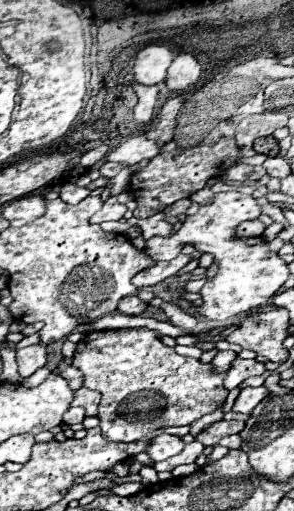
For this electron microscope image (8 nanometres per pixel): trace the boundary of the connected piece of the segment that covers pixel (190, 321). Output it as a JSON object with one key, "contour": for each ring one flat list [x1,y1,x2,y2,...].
{"contour":[[155,297,149,302,149,305,161,307,173,325,186,329,186,331,193,331,197,324,197,320,194,316,182,311,177,305,165,302,160,298]]}

